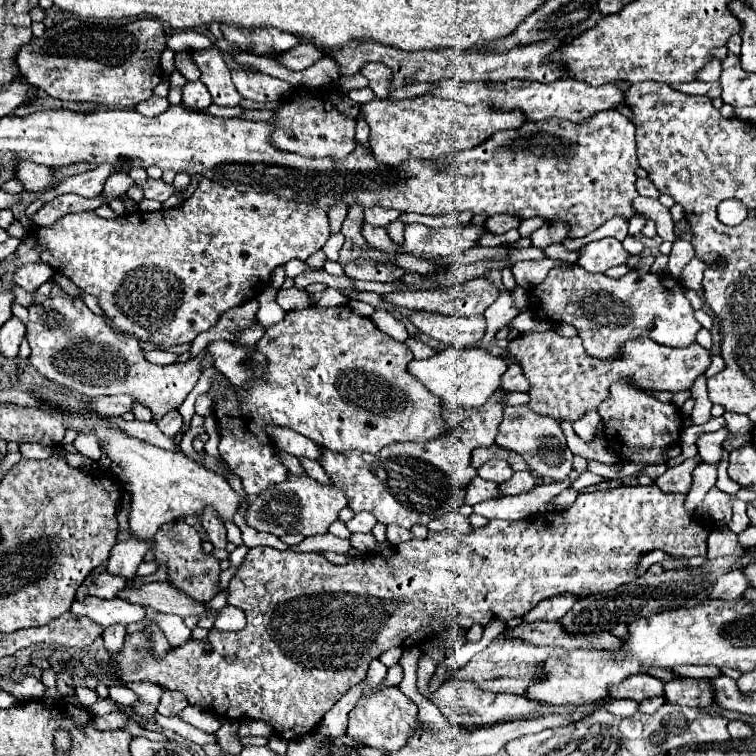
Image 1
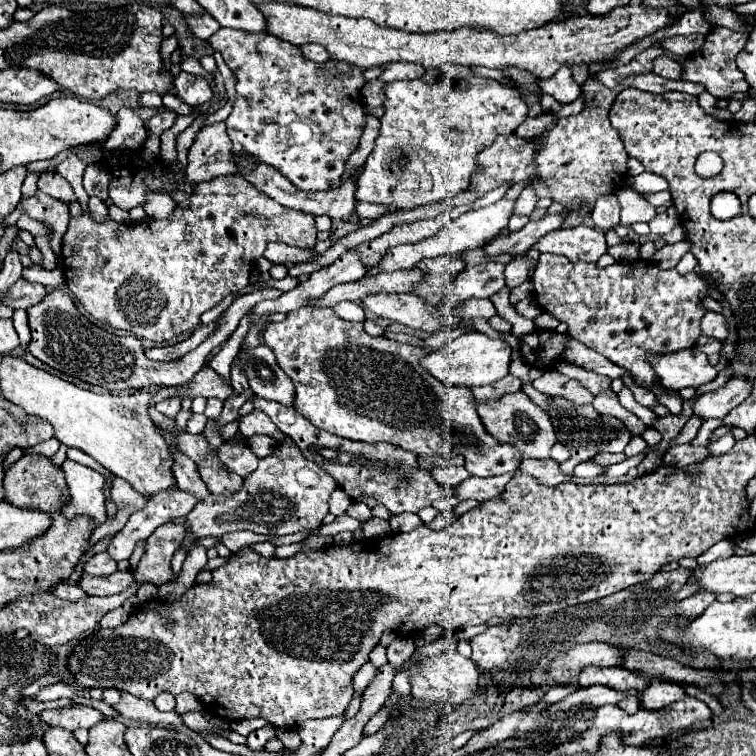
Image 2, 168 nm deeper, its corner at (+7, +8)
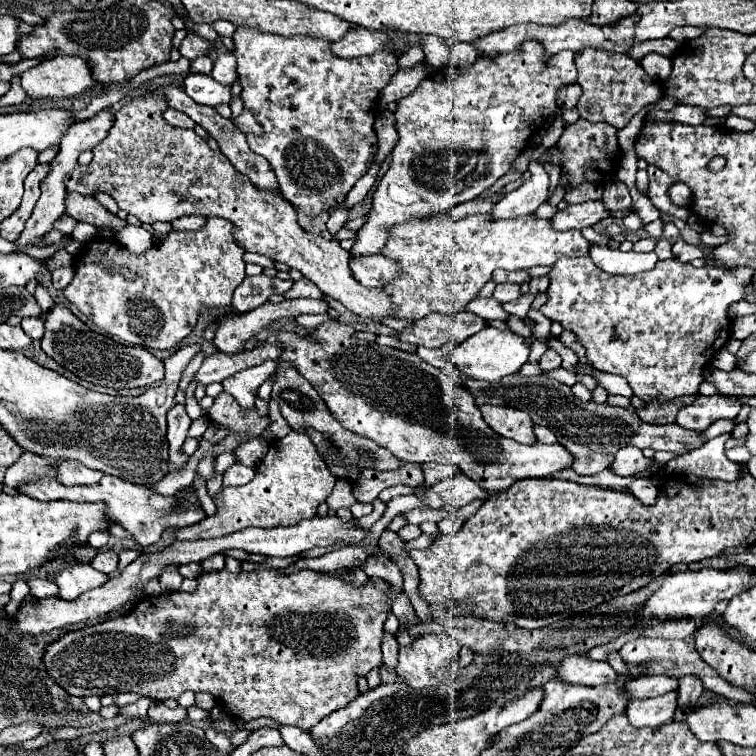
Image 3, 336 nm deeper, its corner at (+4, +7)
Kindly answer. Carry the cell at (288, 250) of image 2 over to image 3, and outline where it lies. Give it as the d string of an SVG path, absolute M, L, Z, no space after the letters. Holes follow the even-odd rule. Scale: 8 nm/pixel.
M145 93L141 97L133 97L115 113L115 125L109 135L93 147L93 159L89 165L75 169L65 179L65 189L81 195L107 193L111 195L119 209L125 209L129 215L135 215L141 223L155 221L173 221L183 215L201 215L201 217L223 217L233 223L233 237L239 247L251 253L265 255L273 261L287 263L291 269L303 273L303 277L311 279L323 295L329 295L341 301L349 311L359 317L375 319L375 317L391 317L391 301L381 289L369 289L357 283L349 271L349 251L341 249L339 241L323 239L319 235L307 233L297 223L297 211L293 205L283 199L277 191L267 191L255 187L249 177L241 175L229 159L221 151L213 151L205 139L201 139L195 129L173 127L163 119L163 111L167 109L167 99L157 93Z

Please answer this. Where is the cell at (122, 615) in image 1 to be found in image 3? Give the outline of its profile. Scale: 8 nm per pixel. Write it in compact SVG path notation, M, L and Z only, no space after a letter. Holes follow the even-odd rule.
M29 577L27 579L29 585L29 595L33 597L55 597L57 595L57 587L51 579L39 579L39 577Z

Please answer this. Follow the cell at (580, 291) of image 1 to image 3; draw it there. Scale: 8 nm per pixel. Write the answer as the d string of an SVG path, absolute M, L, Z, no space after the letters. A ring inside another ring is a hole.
M561 257L549 273L549 299L539 311L579 337L579 343L585 347L585 355L595 369L625 377L633 395L641 401L663 403L663 397L677 399L681 395L699 395L705 367L709 365L713 353L729 341L729 307L747 297L745 287L751 283L751 275L753 271L749 267L729 269L709 263L697 269L691 263L677 261L675 257L657 261L657 265L645 273L609 275L601 271L591 257Z

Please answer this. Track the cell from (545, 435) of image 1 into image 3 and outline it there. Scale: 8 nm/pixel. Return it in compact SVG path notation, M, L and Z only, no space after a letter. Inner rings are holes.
M481 405L479 409L483 421L487 421L487 425L501 437L527 445L537 441L533 435L533 421L529 413L525 413L523 409L505 407L505 405Z

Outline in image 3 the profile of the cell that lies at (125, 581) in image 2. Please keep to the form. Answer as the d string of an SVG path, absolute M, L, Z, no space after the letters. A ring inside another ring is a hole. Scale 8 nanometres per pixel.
M85 563L61 569L53 577L53 583L59 587L59 599L75 599L85 591L101 587L105 581L107 581L105 573L95 571L91 565Z

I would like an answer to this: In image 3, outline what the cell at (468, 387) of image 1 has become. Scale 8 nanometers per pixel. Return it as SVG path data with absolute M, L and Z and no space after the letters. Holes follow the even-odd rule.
M483 327L479 333L469 337L467 341L459 343L455 347L453 355L455 355L457 367L461 369L463 375L467 375L471 379L483 379L483 381L499 381L507 375L517 373L527 363L529 351L531 349L521 335L517 335L509 329L501 331L501 329L495 329L495 327Z

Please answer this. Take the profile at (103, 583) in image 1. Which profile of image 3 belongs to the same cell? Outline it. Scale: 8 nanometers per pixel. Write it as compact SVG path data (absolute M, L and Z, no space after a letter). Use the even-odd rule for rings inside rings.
M99 551L97 557L91 561L91 567L95 567L97 571L103 571L107 575L111 575L117 569L117 563L119 563L117 553L113 553L113 551Z

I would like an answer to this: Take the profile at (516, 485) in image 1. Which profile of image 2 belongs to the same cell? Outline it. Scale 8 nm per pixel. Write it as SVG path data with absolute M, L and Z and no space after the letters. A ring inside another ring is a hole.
M514 472L492 478L468 478L466 482L460 482L454 490L450 490L450 494L454 494L458 500L468 500L468 498L474 498L478 502L492 500L504 492L510 478L514 478Z

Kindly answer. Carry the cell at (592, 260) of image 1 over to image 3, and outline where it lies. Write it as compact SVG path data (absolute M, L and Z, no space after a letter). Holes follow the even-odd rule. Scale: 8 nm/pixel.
M439 211L391 227L391 235L379 253L401 263L401 275L385 283L383 291L395 305L393 317L397 319L421 319L431 311L453 315L477 297L481 287L491 281L493 271L553 265L559 255L585 257L589 255L589 245L581 231L555 231L549 219L539 219L535 215L493 219L491 213L485 213L455 221L447 211Z

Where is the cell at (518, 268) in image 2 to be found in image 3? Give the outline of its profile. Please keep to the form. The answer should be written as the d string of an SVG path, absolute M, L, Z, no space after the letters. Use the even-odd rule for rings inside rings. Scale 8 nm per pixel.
M499 283L493 291L493 297L499 303L507 303L507 301L515 301L519 297L519 285L513 283Z

